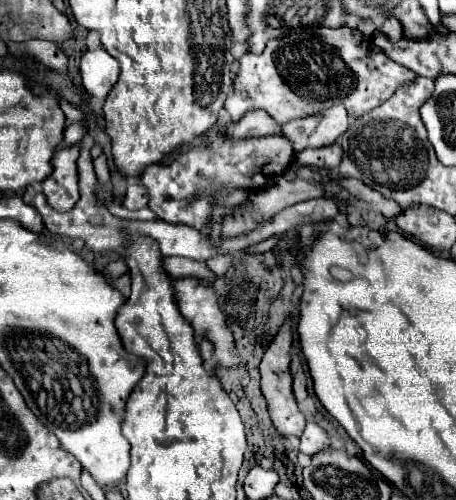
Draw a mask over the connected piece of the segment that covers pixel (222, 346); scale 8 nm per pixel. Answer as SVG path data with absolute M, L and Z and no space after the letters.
M197 278L175 280L175 298L177 298L181 314L193 324L195 332L199 336L207 336L215 344L215 356L217 356L219 364L221 366L237 366L239 364L239 356L235 356L235 352L233 352L233 336L231 336L231 332L225 326L225 318L223 318L223 312L217 306L217 296L215 296L213 288L205 286Z

